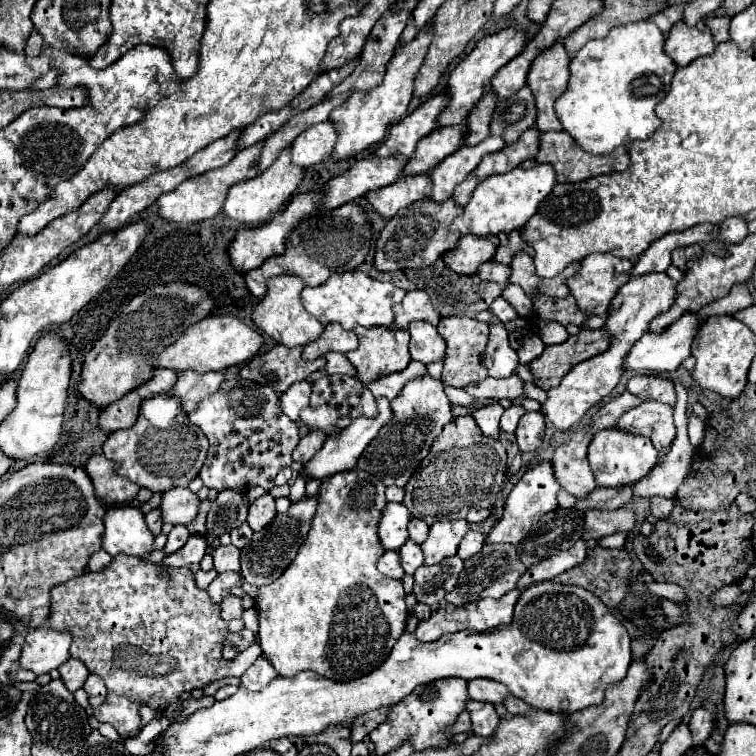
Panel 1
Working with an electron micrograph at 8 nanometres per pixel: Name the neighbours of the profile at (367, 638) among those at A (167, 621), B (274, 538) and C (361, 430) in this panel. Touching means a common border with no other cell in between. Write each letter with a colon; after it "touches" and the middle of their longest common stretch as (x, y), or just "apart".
A: touches (260, 647)
B: touches (299, 548)
C: touches (337, 472)

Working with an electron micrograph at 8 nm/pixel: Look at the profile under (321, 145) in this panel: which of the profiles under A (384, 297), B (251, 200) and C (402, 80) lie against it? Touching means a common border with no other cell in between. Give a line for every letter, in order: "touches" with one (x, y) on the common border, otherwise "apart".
A: apart
B: touches (292, 161)
C: touches (336, 135)

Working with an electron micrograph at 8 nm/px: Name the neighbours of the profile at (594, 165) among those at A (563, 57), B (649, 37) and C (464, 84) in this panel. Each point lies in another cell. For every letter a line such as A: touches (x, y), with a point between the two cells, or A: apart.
A: touches (552, 130)
B: touches (587, 150)
C: apart

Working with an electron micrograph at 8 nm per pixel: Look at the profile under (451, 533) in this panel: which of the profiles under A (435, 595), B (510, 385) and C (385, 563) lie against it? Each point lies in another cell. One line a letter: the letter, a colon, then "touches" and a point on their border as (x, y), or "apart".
A: touches (440, 561)
B: apart
C: apart

